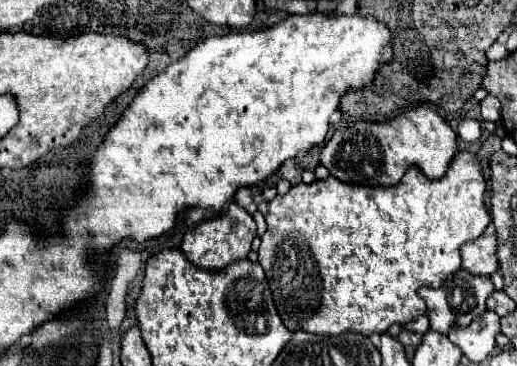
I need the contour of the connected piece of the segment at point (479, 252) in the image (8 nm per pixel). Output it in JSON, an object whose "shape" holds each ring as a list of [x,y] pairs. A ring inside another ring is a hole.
{"shape":[[[479,236],[473,242],[463,244],[461,248],[461,256],[463,256],[463,268],[471,274],[483,274],[483,276],[491,276],[497,268],[497,236]]]}

